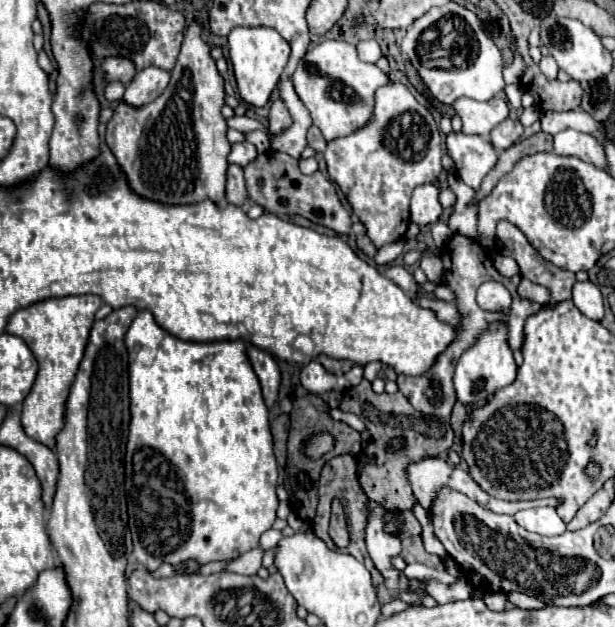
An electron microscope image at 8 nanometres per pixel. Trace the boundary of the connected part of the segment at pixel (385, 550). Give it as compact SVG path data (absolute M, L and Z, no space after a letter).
M373 503L373 513L369 513L369 525L367 525L367 549L369 557L373 559L379 573L385 577L385 587L391 595L391 599L397 599L399 595L399 571L393 567L391 559L401 553L401 541L395 535L385 533L381 523L383 507Z

